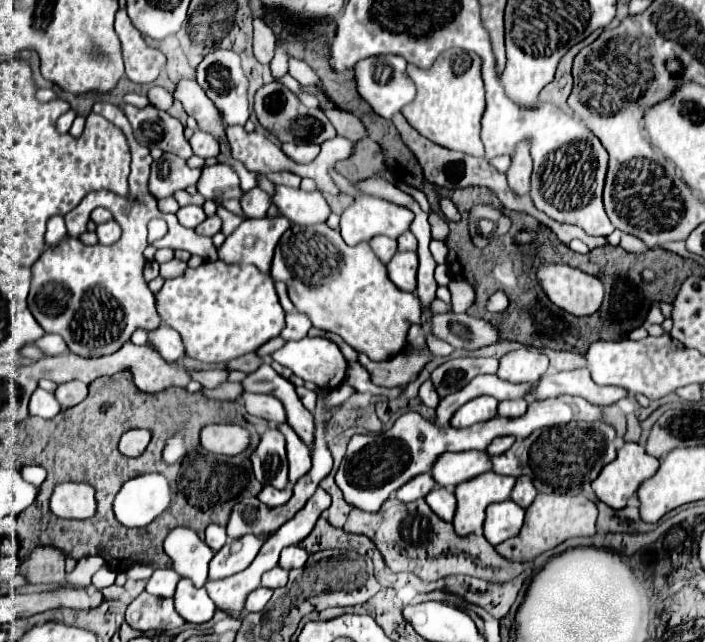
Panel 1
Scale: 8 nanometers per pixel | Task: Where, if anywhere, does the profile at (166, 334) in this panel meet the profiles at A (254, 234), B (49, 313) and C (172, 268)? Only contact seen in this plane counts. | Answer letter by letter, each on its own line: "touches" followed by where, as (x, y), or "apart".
A: apart
B: touches (155, 328)
C: apart

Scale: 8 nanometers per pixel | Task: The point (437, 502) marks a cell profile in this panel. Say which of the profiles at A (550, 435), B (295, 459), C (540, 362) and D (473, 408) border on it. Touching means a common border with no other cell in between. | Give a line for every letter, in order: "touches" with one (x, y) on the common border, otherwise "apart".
A: apart
B: apart
C: apart
D: apart

